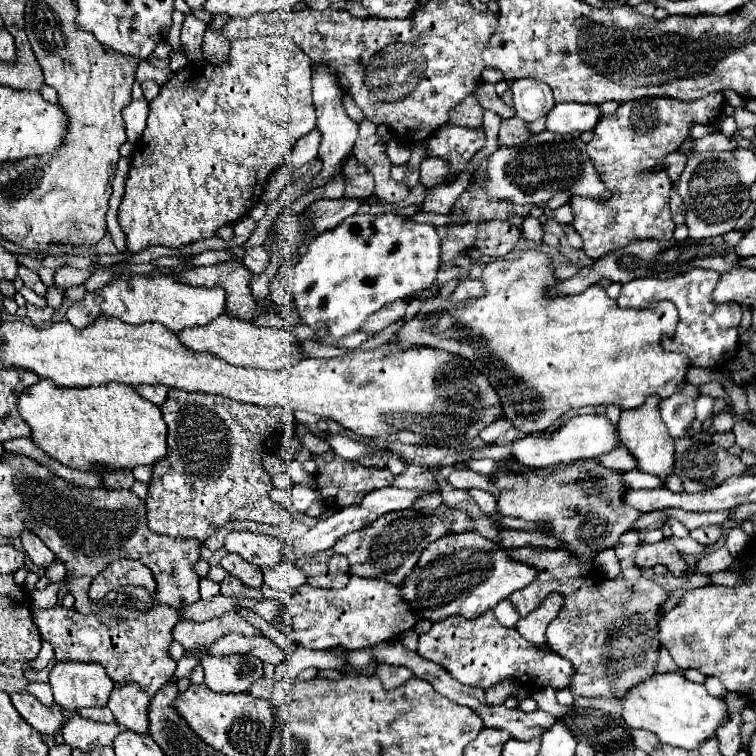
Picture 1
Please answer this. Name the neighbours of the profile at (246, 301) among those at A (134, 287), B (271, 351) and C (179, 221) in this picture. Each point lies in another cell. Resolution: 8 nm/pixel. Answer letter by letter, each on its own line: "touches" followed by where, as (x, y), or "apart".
A: touches (203, 286)
B: touches (236, 317)
C: apart

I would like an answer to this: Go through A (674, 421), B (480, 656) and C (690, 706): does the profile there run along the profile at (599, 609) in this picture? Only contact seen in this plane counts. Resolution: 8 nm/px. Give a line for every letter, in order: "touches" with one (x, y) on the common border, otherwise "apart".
A: apart
B: touches (567, 661)
C: touches (637, 684)

